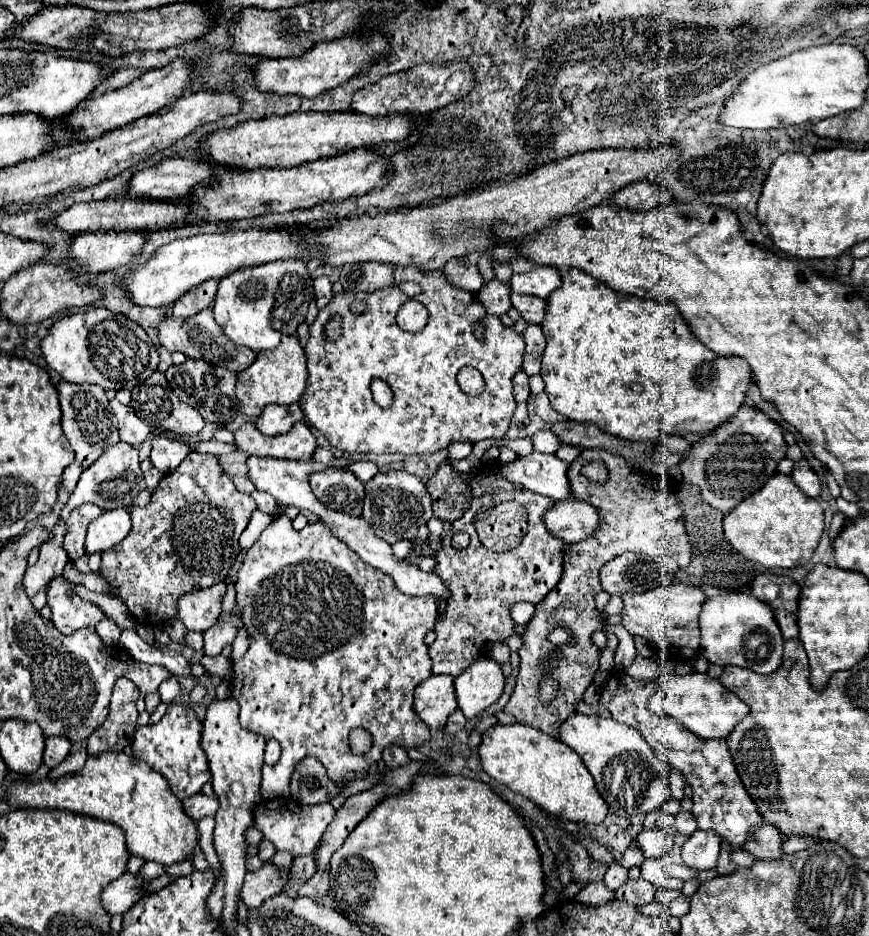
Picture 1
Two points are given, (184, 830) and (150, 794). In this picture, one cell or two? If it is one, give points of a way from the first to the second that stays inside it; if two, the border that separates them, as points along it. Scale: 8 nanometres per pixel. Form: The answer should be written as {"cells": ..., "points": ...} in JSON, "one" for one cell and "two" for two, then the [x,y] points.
{"cells":"one","points":[[162,816]]}

